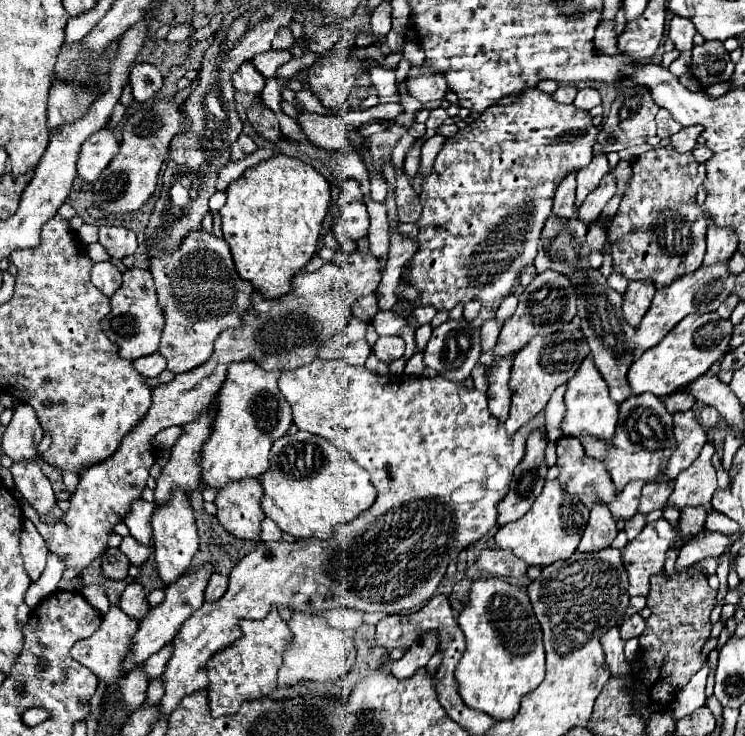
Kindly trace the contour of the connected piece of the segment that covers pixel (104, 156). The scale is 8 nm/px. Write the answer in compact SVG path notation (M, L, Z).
M101 129L99 133L93 133L85 141L79 155L79 163L77 163L79 177L83 177L85 181L95 181L99 173L111 163L117 151L119 151L119 143L111 131Z

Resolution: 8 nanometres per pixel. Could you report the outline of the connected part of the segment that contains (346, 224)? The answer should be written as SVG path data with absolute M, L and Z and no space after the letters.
M353 201L341 207L341 215L333 227L339 243L347 239L363 239L369 231L369 213L361 201Z

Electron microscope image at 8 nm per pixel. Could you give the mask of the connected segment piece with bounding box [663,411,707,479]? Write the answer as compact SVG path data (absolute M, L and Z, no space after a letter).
M683 411L673 415L675 421L675 437L677 437L677 449L673 451L667 467L663 473L671 479L675 479L683 469L687 469L701 453L701 447L707 443L707 433L699 425L693 411Z

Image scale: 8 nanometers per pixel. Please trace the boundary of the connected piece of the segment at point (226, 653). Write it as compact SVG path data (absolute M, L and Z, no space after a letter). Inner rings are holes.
M271 609L271 613L265 619L242 619L239 625L243 631L241 639L225 647L207 663L207 675L209 675L207 693L213 717L237 713L244 701L261 699L269 695L277 687L277 671L283 663L283 653L287 651L287 645L291 645L291 631L287 623L279 617L277 609ZM221 685L229 685L231 691L235 693L229 697L225 697L225 693L221 695Z

